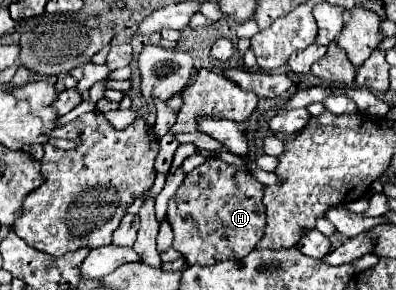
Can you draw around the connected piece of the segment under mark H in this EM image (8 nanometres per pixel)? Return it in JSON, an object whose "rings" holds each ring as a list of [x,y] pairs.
{"rings":[[[208,159],[186,175],[168,203],[168,221],[174,231],[172,247],[188,265],[214,265],[244,259],[264,235],[266,215],[262,205],[262,183],[248,171],[220,159]]]}

